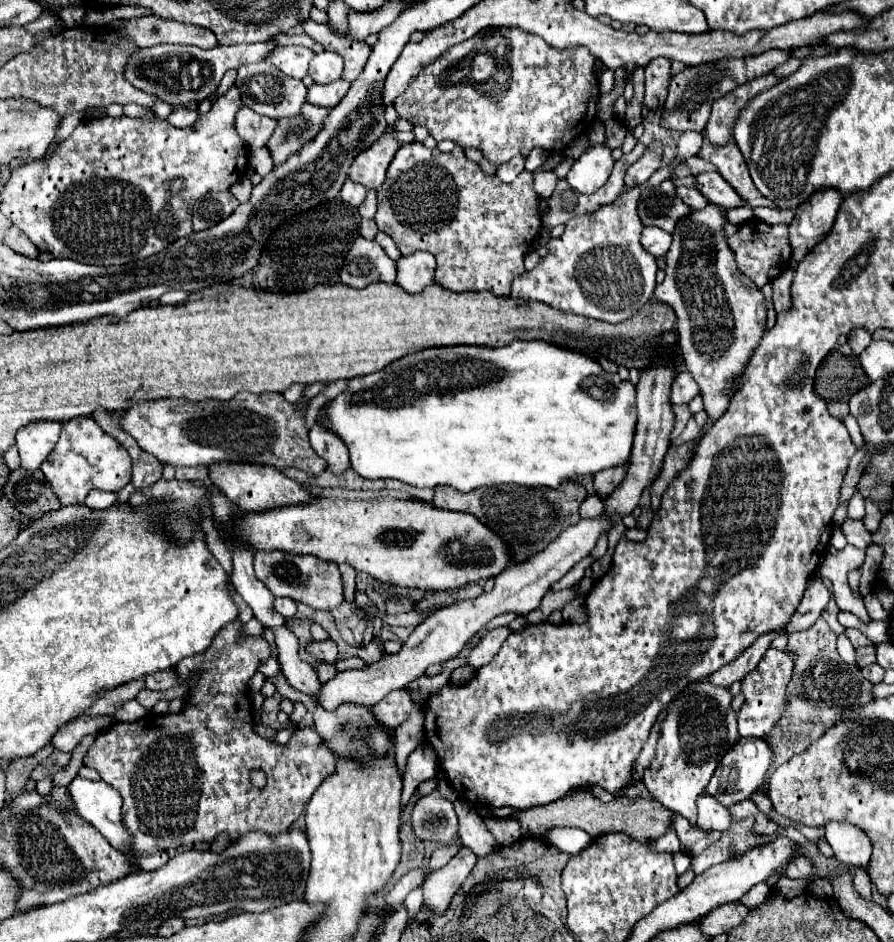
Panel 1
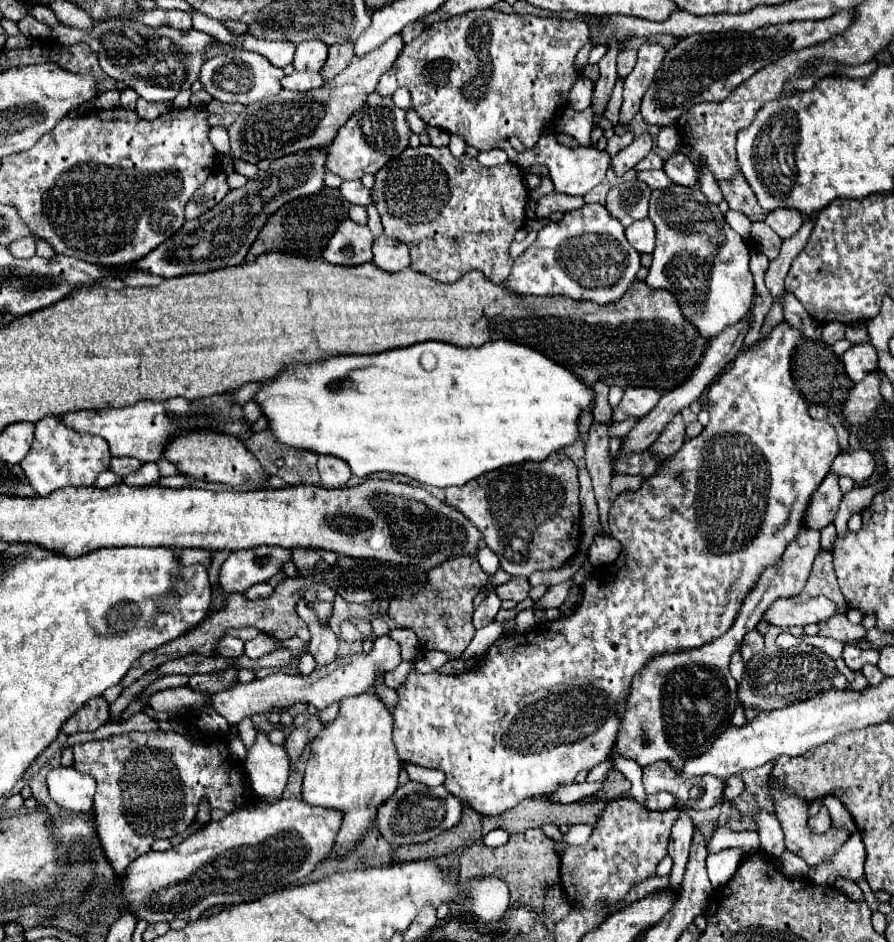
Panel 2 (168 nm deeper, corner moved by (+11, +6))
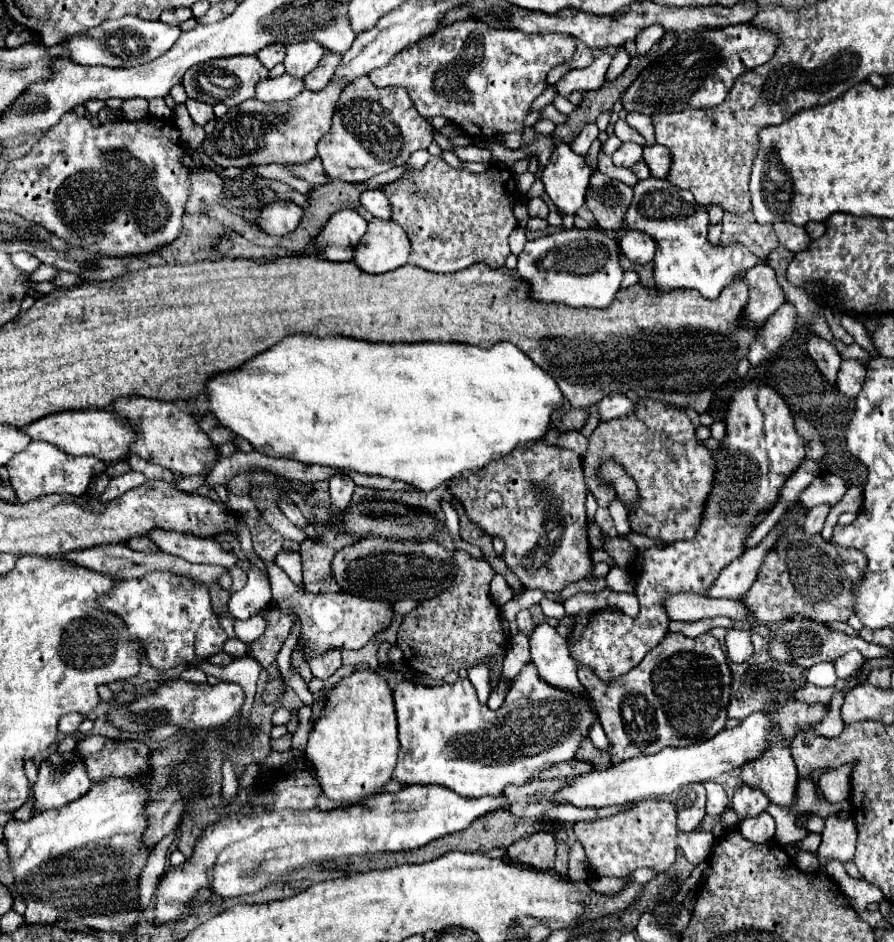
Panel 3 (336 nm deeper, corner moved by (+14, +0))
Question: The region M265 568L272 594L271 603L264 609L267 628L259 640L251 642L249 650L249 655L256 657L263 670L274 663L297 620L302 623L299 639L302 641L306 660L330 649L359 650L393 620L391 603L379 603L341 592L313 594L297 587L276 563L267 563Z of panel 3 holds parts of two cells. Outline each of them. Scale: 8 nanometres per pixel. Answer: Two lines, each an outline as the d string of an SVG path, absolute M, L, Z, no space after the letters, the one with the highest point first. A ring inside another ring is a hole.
M267 563L265 568L269 575L273 607L284 614L295 614L302 623L299 639L302 641L306 660L330 649L359 650L393 620L391 603L379 603L341 592L313 594L297 587L276 563Z
M269 603L264 609L267 628L264 634L256 642L251 642L249 655L256 657L263 670L268 668L276 660L280 648L291 634L291 629L298 620L295 614L284 614Z

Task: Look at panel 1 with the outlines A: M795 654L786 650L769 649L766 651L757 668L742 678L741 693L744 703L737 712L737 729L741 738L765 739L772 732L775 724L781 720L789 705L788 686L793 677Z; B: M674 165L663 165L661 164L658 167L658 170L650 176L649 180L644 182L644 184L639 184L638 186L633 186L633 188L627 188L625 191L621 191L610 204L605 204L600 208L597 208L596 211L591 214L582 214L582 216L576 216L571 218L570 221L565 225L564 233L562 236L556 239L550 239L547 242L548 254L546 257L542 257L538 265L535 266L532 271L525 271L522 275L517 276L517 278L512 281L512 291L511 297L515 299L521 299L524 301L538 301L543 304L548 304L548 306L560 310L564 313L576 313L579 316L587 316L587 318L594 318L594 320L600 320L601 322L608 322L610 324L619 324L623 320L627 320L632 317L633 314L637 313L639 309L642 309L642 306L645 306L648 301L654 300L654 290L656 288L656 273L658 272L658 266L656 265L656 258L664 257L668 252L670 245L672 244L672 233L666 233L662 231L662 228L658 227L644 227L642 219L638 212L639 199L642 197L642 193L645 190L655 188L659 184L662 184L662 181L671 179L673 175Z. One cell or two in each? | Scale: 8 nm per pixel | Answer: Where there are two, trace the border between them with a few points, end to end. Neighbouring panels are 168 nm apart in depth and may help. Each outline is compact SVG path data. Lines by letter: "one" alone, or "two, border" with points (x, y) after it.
A: one
B: two, border (645, 227), (641, 232), (639, 241), (650, 254), (656, 257)

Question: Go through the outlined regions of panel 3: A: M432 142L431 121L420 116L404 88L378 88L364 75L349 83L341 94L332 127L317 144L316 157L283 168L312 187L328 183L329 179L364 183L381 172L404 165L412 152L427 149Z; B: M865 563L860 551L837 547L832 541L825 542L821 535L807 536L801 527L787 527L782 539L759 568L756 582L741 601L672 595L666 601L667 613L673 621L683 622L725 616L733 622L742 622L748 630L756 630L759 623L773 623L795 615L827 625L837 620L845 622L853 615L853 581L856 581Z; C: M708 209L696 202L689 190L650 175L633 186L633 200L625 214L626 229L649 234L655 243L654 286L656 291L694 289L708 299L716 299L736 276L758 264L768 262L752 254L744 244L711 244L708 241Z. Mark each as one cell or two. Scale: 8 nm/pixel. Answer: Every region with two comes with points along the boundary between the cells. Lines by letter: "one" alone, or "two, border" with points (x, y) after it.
A: two, border (318, 155), (325, 174), (329, 178)
B: two, border (740, 602), (754, 614), (758, 623)
C: one

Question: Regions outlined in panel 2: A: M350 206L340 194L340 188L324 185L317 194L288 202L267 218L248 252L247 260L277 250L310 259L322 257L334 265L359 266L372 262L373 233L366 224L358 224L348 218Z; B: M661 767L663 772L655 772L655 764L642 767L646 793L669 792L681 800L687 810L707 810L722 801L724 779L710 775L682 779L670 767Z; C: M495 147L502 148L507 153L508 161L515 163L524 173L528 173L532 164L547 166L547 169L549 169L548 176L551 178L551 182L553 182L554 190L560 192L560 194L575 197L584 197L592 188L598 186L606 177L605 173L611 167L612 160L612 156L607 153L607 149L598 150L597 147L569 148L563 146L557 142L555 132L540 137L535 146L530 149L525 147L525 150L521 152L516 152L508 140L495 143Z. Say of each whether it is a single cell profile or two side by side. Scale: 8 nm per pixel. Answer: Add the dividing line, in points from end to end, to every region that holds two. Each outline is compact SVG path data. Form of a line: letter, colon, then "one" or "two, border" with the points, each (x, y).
A: two, border (347, 218), (330, 235), (322, 250), (322, 256)
B: one
C: one

